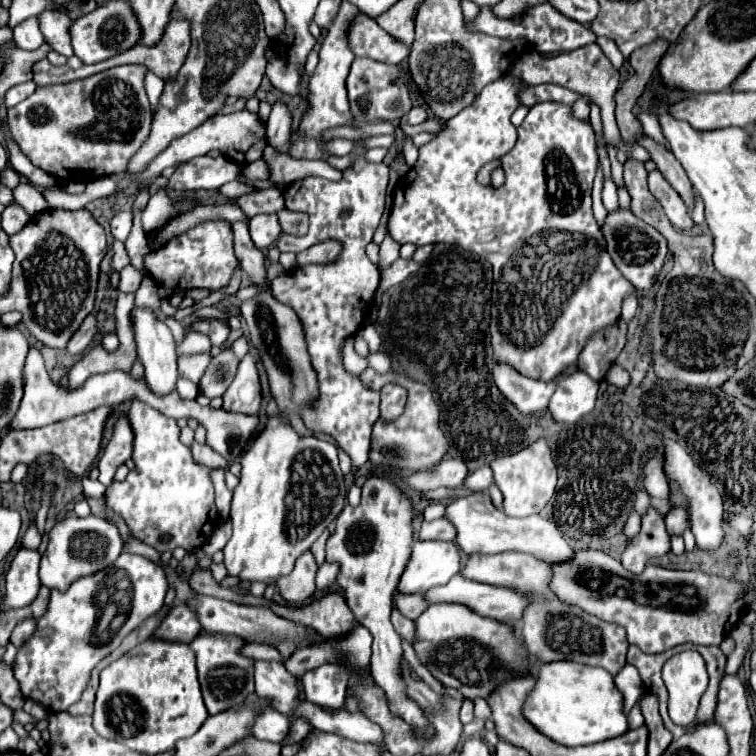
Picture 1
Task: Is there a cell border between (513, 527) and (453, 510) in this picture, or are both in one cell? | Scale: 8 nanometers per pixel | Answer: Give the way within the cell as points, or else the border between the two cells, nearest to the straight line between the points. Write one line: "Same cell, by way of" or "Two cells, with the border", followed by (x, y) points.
Same cell, by way of (483, 518)

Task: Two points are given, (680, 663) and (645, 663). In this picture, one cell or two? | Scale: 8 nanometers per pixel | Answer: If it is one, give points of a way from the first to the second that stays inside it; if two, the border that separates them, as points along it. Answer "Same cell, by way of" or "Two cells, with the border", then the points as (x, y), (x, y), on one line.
Two cells, with the border (689, 728), (679, 726), (671, 720), (668, 713), (667, 687), (664, 685), (661, 674), (663, 666), (669, 658), (692, 647)

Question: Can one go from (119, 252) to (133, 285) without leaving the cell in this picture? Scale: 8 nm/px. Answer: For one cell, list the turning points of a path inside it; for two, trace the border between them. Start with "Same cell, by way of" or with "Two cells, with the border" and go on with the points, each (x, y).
Two cells, with the border (119, 272), (123, 268), (131, 264)

